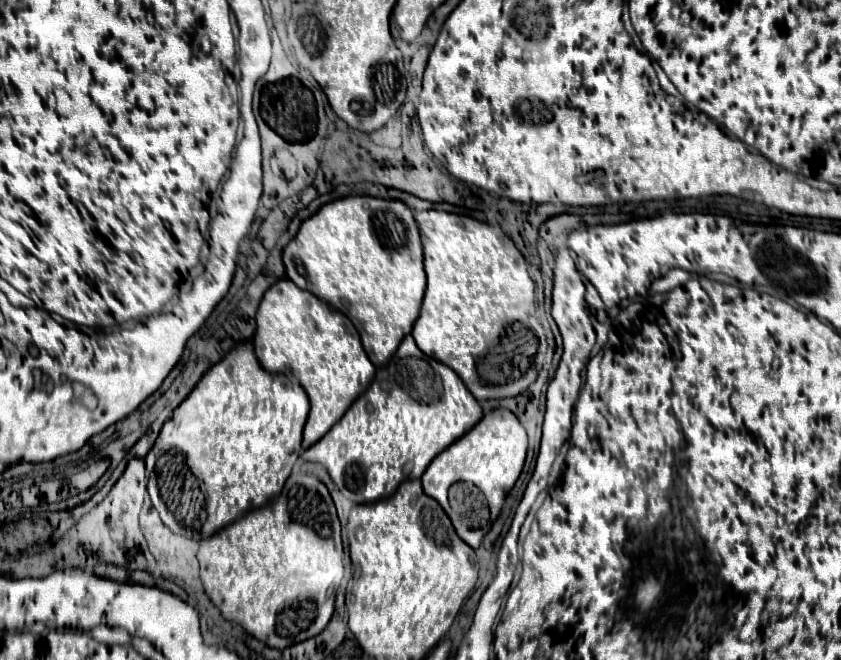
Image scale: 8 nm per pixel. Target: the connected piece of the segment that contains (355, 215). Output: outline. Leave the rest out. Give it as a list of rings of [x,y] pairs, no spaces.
[[[344,196],[324,204],[314,216],[300,224],[296,236],[282,252],[286,276],[320,300],[344,312],[360,332],[362,346],[374,366],[384,366],[396,352],[402,338],[410,334],[418,318],[422,296],[426,290],[426,274],[422,266],[420,230],[412,210],[402,200],[380,200],[374,196]]]

